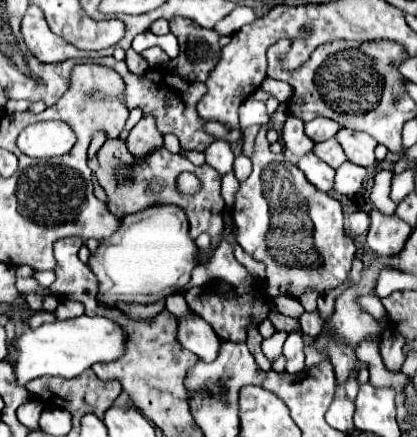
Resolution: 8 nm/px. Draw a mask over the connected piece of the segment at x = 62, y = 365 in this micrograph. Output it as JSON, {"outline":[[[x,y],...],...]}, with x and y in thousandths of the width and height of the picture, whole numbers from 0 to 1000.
{"outline":[[[197,719],[187,728],[134,732],[125,741],[101,741],[96,751],[58,746],[53,760],[38,769],[38,865],[43,879],[62,879],[91,860],[149,860],[177,865],[211,847],[230,828],[269,828],[283,824],[302,805],[307,769],[302,760],[249,723],[211,723]]]}

